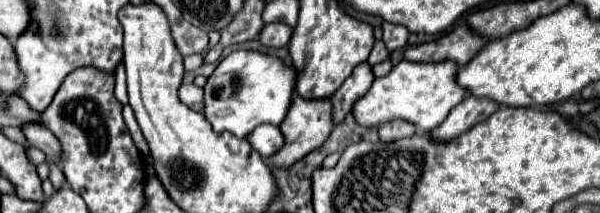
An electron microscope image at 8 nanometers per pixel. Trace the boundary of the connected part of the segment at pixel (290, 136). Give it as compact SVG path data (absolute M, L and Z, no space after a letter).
M299 95L293 97L293 105L285 117L285 121L279 125L281 133L285 135L285 147L275 153L273 157L267 159L267 163L271 167L289 167L293 165L295 161L303 159L307 153L319 149L329 133L333 131L333 111L331 111L331 99L323 99L321 103L315 103L315 99L299 99Z

